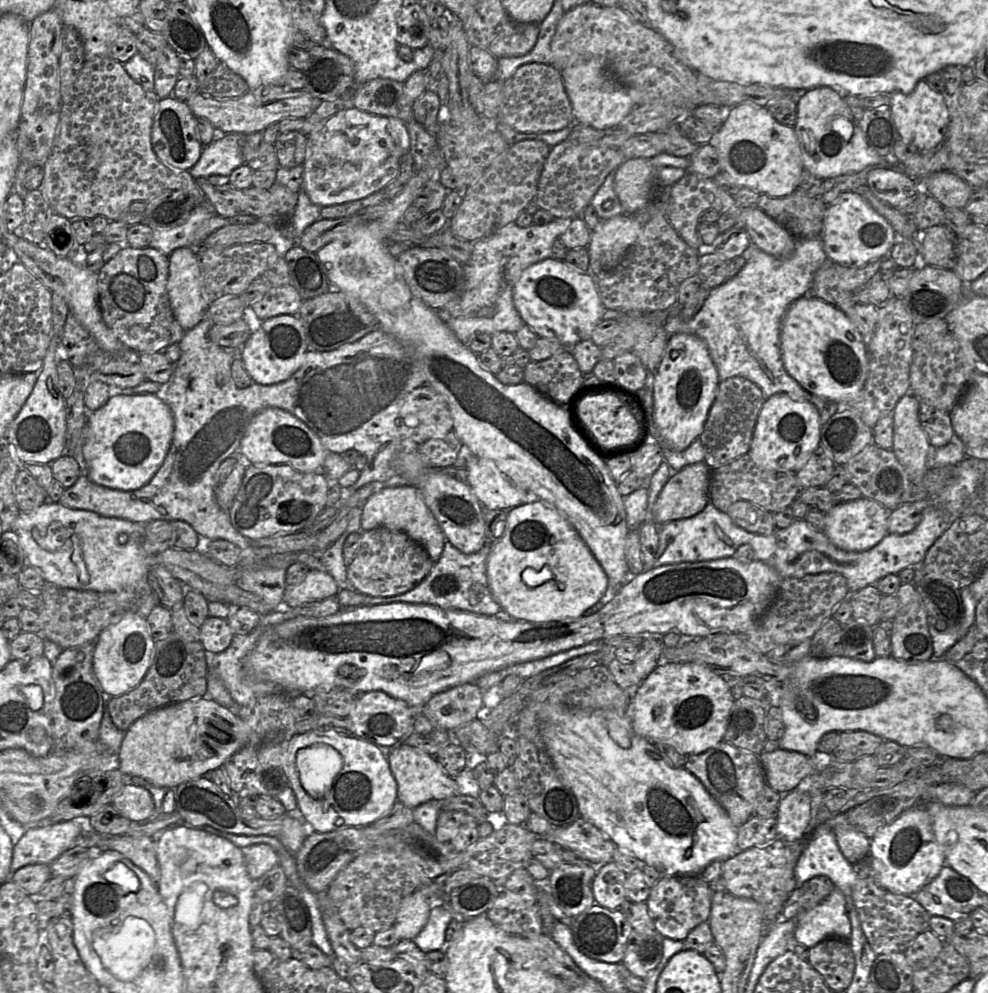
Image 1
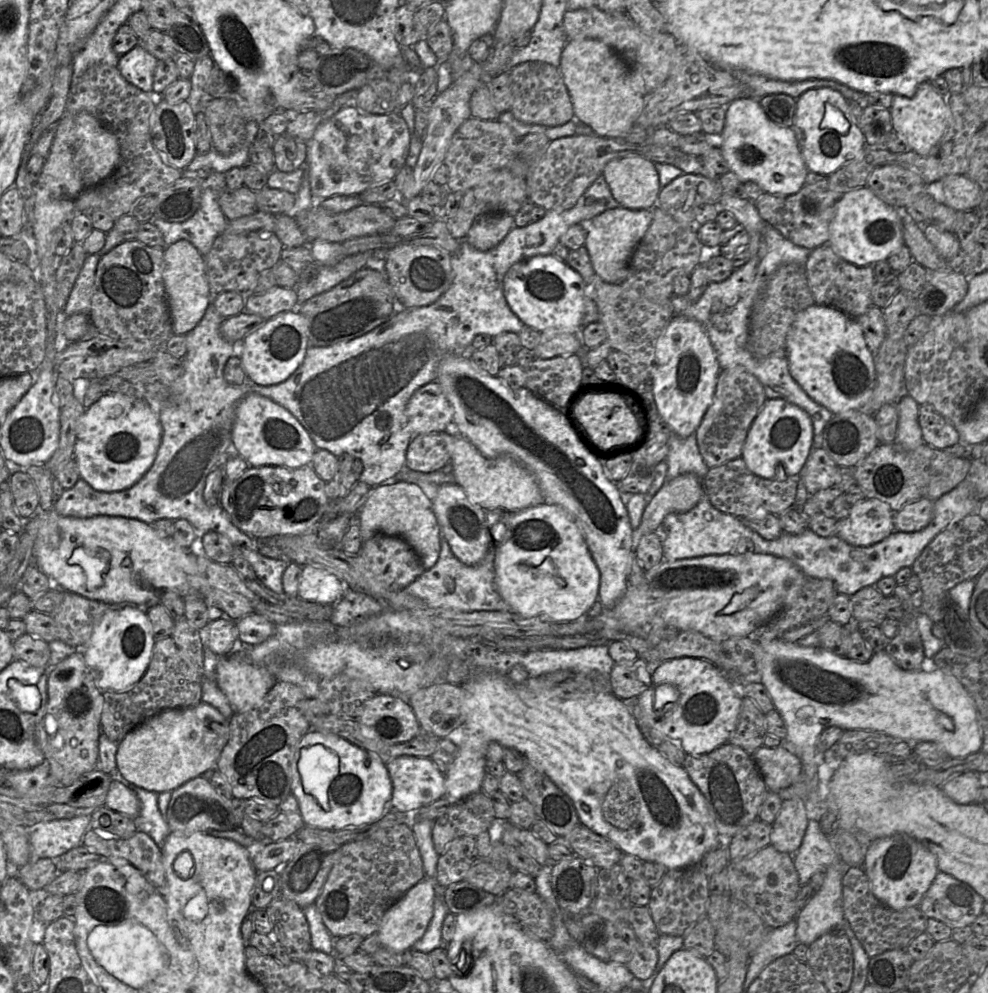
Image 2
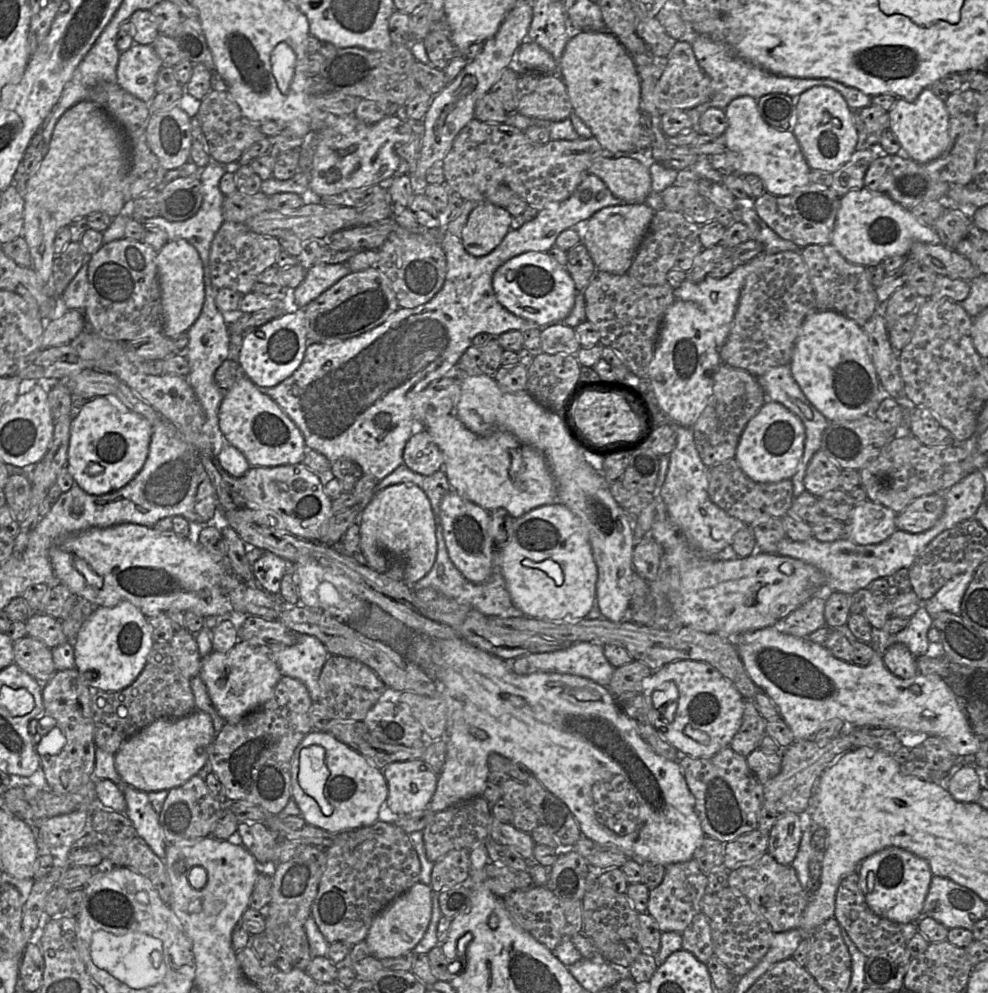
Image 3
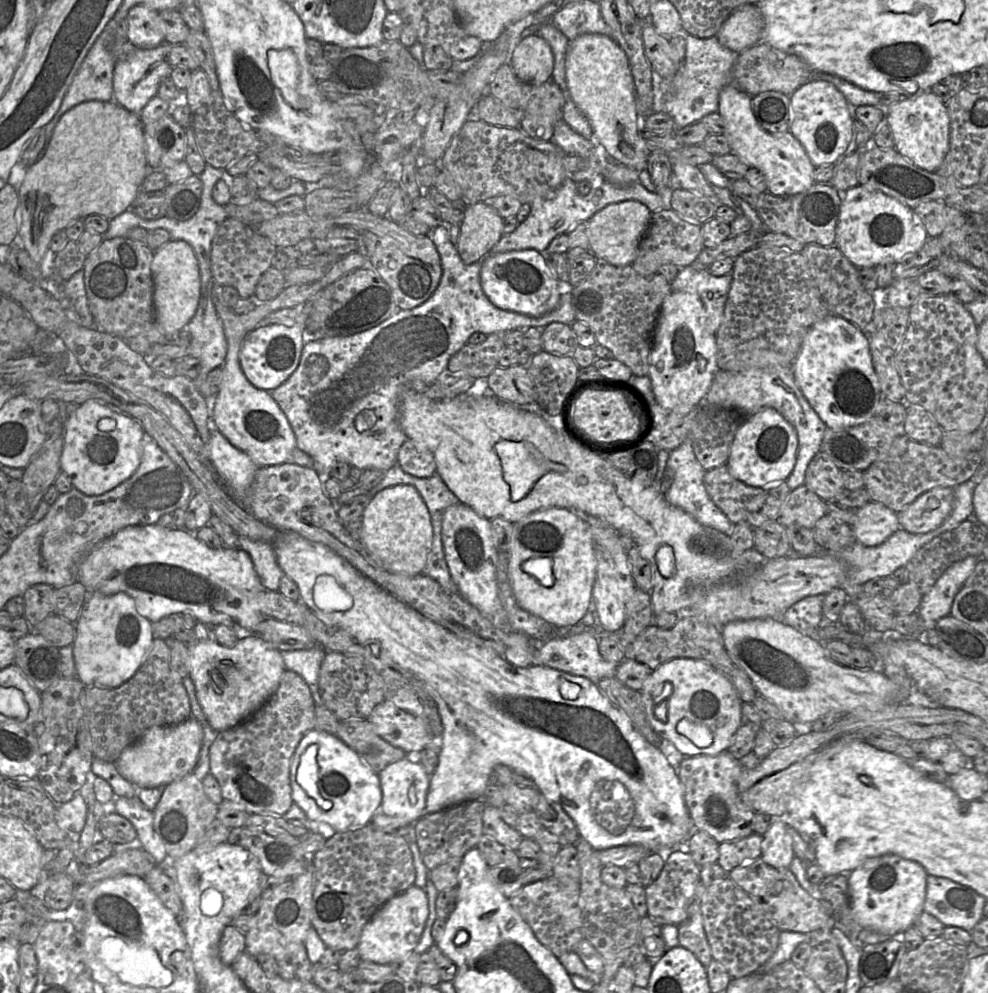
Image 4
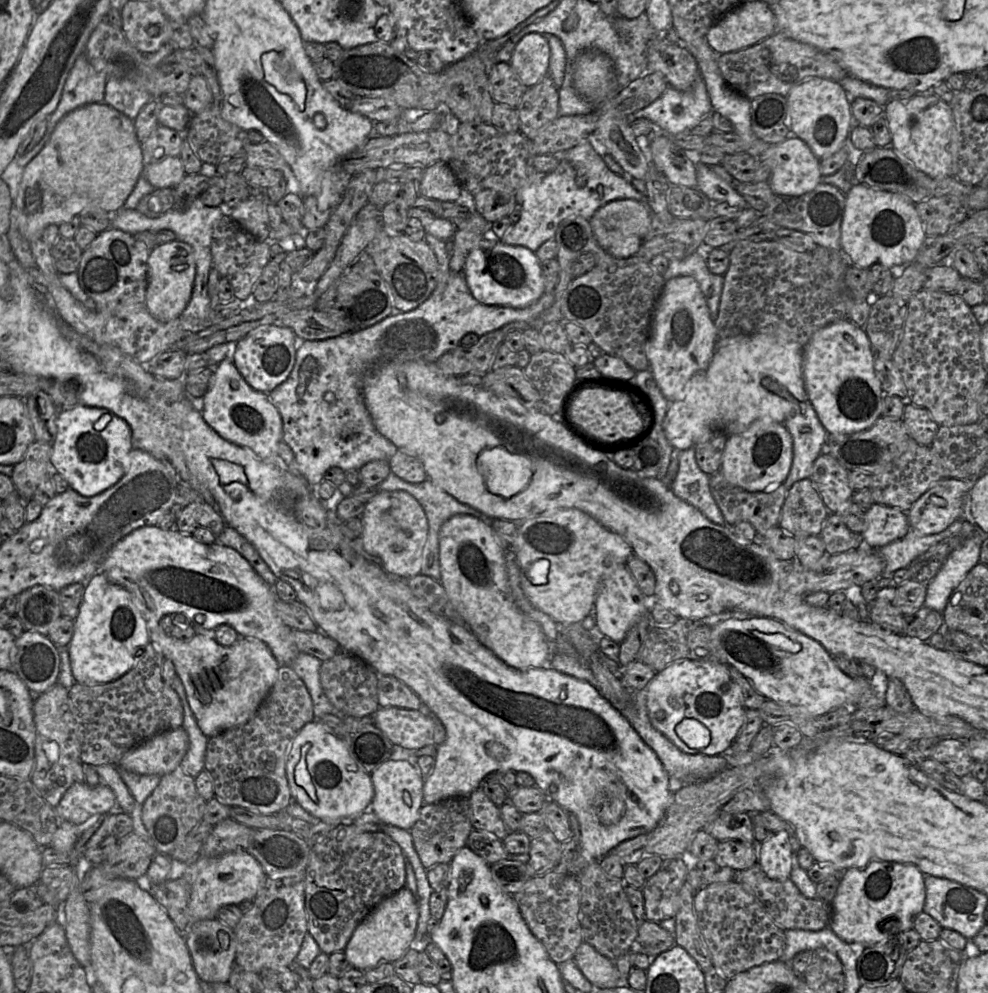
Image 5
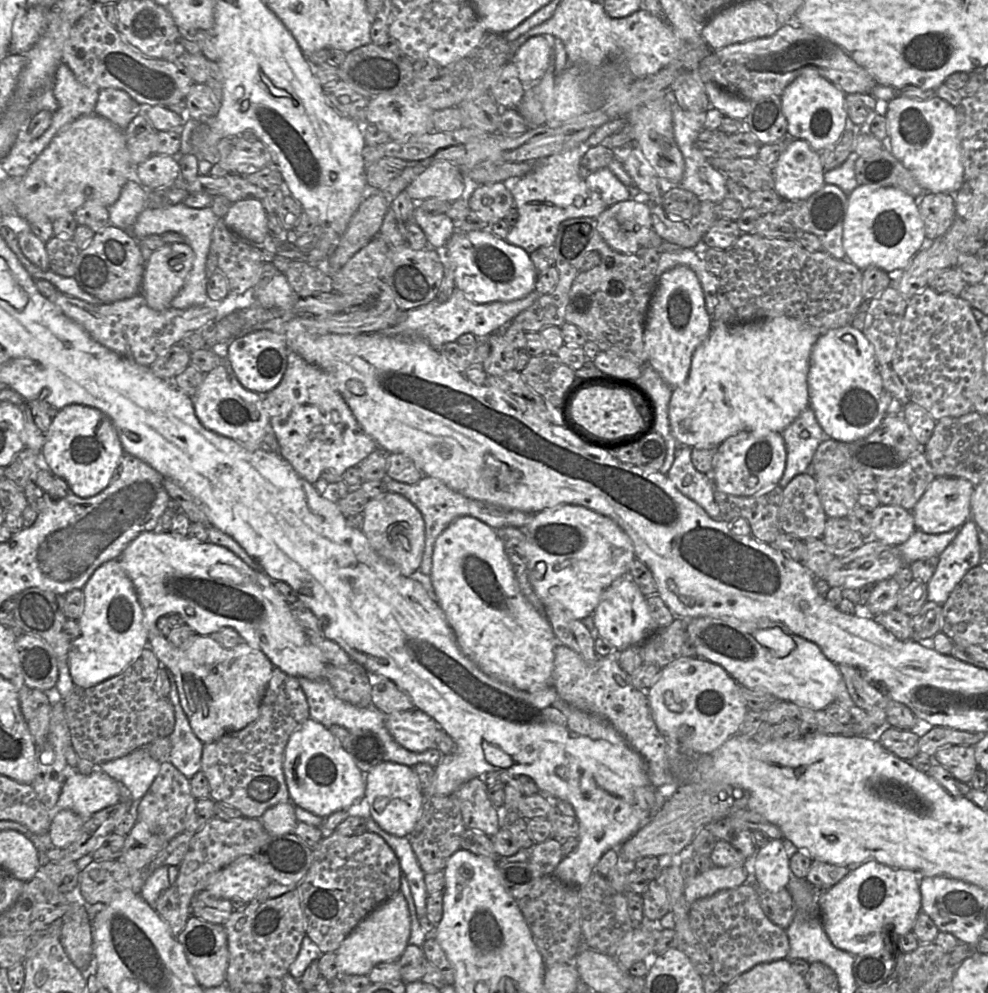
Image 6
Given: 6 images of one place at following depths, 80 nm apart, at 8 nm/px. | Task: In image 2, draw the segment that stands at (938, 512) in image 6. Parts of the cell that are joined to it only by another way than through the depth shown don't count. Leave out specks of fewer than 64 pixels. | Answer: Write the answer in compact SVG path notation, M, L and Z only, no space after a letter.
M927 498L905 504L894 514L895 530L901 532L920 531L933 519L934 501Z

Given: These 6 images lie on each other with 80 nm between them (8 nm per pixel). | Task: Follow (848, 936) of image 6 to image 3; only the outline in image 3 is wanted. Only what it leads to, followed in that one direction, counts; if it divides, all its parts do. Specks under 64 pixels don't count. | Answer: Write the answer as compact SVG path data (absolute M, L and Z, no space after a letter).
M890 846L865 858L858 869L860 888L866 903L877 915L897 923L917 922L933 874L929 863L903 848Z

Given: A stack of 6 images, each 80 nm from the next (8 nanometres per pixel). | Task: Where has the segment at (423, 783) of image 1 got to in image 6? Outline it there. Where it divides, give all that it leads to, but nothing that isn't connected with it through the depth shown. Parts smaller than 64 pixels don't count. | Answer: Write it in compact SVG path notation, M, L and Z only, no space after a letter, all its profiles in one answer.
M381 762L366 774L365 795L370 816L385 832L407 837L414 829L422 809L424 795L414 769L394 762Z

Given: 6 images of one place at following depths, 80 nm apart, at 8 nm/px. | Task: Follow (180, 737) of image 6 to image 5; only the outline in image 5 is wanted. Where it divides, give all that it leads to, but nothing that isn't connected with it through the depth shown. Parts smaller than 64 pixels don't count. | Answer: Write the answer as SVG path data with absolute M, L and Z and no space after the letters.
M178 676L174 678L172 687L181 700L184 712L182 727L189 737L189 747L180 763L180 767L184 773L196 778L205 769L205 755L209 738L198 727L188 704L183 683Z

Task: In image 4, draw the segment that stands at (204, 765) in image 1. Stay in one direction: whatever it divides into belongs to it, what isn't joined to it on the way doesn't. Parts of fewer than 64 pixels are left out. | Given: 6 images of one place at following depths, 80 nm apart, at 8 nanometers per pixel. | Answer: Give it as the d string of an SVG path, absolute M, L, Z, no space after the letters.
M192 716L179 724L152 726L122 751L115 764L119 773L132 784L145 788L166 786L193 772L203 737L201 724Z

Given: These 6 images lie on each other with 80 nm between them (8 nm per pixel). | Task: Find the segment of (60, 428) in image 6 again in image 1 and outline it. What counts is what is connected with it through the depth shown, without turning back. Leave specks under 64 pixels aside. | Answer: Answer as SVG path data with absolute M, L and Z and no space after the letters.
M155 394L110 396L102 407L87 412L82 435L87 477L98 485L122 491L143 487L161 467L173 432L172 412Z

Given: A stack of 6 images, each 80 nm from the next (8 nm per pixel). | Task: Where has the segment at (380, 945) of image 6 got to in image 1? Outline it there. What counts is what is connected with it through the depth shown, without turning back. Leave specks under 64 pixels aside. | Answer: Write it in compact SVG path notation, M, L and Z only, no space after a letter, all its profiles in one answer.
M420 888L406 896L392 925L396 937L400 940L413 940L426 925L431 908L432 902Z

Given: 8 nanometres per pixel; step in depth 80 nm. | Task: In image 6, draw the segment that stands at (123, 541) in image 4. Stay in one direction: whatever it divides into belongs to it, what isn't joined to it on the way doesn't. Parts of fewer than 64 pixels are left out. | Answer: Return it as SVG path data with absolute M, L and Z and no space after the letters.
M146 531L130 542L119 560L134 585L143 609L147 633L155 632L157 620L170 614L181 616L184 624L201 636L231 627L250 647L260 648L274 667L284 673L312 680L325 678L327 664L321 651L311 643L309 637L298 625L288 602L277 592L273 581L263 571L250 568L227 548L208 541L201 542L187 537L173 536L168 531Z

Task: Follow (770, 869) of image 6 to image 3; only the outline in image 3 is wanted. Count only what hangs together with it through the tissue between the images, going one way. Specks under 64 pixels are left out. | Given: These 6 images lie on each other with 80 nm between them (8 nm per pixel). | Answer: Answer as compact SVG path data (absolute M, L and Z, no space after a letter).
M799 814L779 815L769 832L767 853L778 863L791 865L798 853L802 834Z

